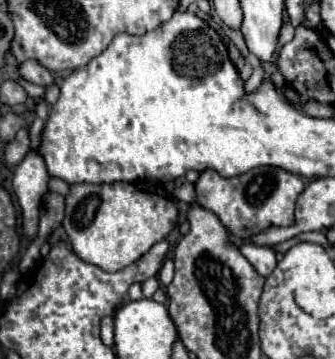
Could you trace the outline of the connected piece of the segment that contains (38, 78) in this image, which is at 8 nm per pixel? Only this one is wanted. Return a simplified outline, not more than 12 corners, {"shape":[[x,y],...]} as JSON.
{"shape":[[37,61],[21,63],[21,77],[49,87],[55,75]]}

